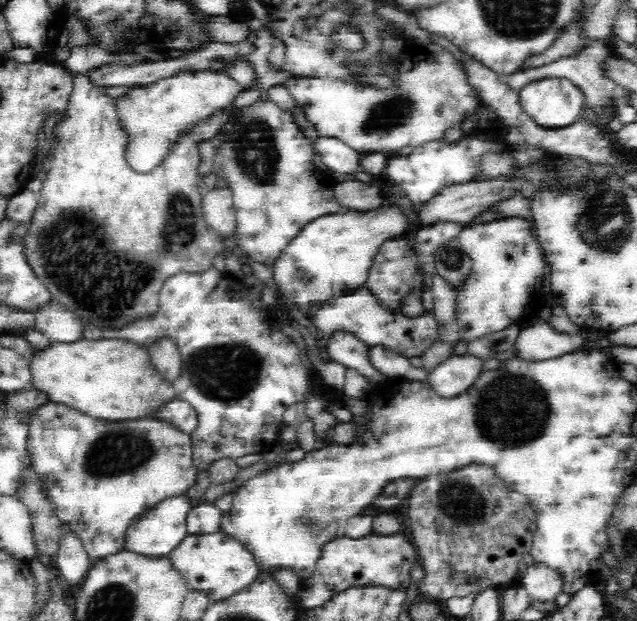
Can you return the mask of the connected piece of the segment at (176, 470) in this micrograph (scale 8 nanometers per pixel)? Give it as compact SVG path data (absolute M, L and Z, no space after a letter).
M48 400L43 404L28 408L23 411L25 415L25 455L32 471L36 474L37 480L40 482L41 492L44 493L46 502L50 504L53 516L61 523L66 523L71 529L71 534L77 537L77 540L83 545L87 556L94 559L103 560L106 557L116 555L122 551L126 551L126 541L128 541L128 527L136 523L144 513L148 513L154 509L160 501L168 497L174 497L186 493L189 487L195 484L198 479L200 470L193 464L192 461L192 444L189 433L180 431L176 426L167 421L153 418L144 418L134 421L100 421L100 419L92 419L88 415L82 415L81 411L68 407L63 403L56 403Z

